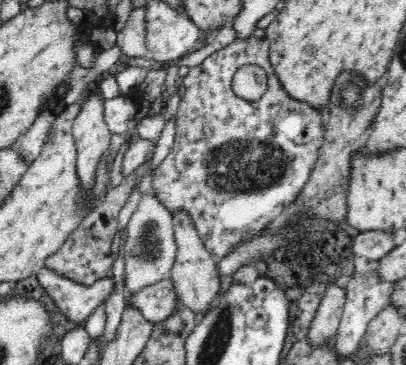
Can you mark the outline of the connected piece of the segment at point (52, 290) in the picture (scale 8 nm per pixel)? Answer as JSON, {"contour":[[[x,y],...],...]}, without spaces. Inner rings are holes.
{"contour":[[[44,265],[37,268],[37,279],[60,311],[71,321],[82,324],[101,303],[106,303],[115,287],[113,275],[86,286]]]}

